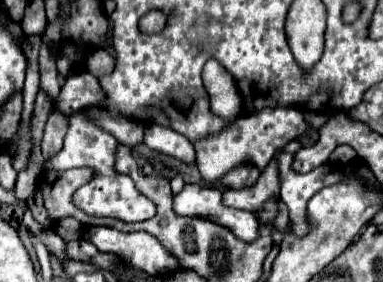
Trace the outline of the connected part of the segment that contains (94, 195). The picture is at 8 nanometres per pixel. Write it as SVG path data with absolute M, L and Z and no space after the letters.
M80 109L68 117L68 131L64 137L64 147L58 155L48 159L44 163L44 169L70 169L70 167L90 167L94 171L94 177L90 183L80 187L74 195L74 203L86 211L88 215L96 217L118 217L126 223L136 223L136 221L146 221L156 213L154 203L150 203L144 195L140 195L134 187L134 181L114 169L114 159L116 159L116 149L118 141L114 135L102 131L98 125L94 125L86 117L86 109Z

